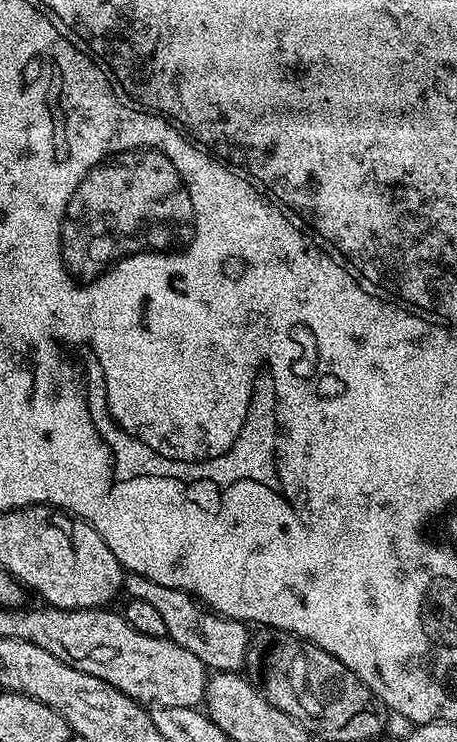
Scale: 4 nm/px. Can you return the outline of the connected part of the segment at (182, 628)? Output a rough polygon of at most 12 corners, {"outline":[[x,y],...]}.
{"outline":[[128,572],[123,591],[150,602],[167,639],[212,672],[240,672],[249,625],[181,588]]}

